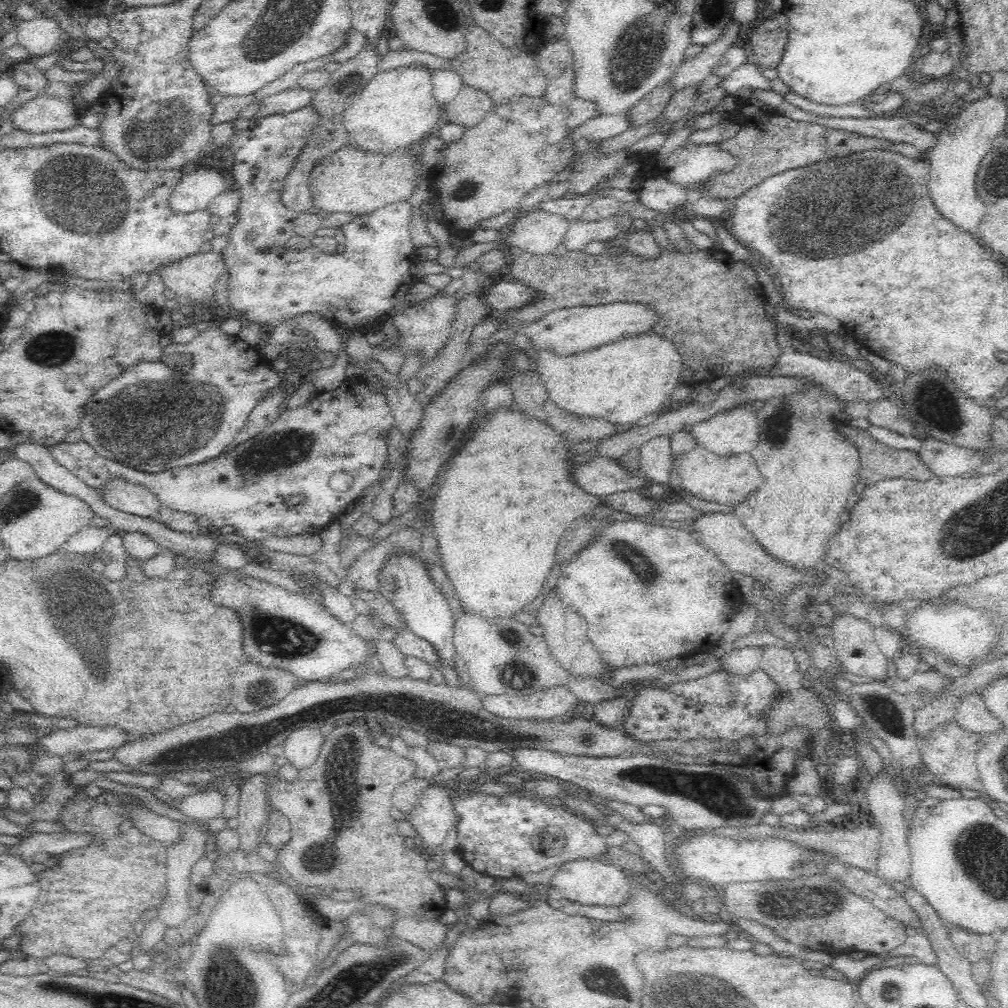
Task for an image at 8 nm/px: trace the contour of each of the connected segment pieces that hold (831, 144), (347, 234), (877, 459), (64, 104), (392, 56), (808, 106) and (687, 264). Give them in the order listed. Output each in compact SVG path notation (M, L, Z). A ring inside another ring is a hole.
M737 105L736 108L730 112L730 117L728 118L728 116L726 116L726 120L738 124L738 132L736 132L734 137L728 140L708 145L716 145L716 147L720 147L720 149L732 153L732 155L736 157L736 166L728 172L716 172L716 174L712 174L706 182L700 182L698 186L688 186L688 190L694 193L694 197L702 196L713 199L732 200L746 192L751 186L762 183L764 178L773 177L774 174L784 172L785 170L803 167L815 162L820 162L820 160L828 160L828 158L838 158L851 155L852 153L864 152L865 150L888 150L891 149L890 145L892 144L892 142L888 140L870 138L869 136L862 136L856 132L850 132L849 130L842 130L840 128L830 128L817 122L795 121L782 115L761 116L755 114L751 117L747 117L742 113L742 105Z
M311 104L289 113L270 114L264 118L254 117L249 120L247 126L237 129L235 140L228 144L233 158L232 179L237 186L233 188L238 189L240 196L238 209L234 212L236 224L228 232L228 242L221 251L225 271L229 274L226 283L229 306L238 311L239 318L245 317L251 323L258 323L264 335L297 314L306 313L320 315L336 330L340 327L349 332L358 330L364 335L389 322L398 332L397 342L393 345L404 354L404 361L410 357L420 357L423 365L439 357L441 348L445 347L451 337L457 301L454 294L439 291L418 304L411 304L407 300L410 287L418 280L410 270L412 262L416 260L416 248L408 229L412 216L409 202L390 204L374 212L358 215L340 226L339 230L342 231L345 242L344 251L340 254L326 254L312 245L299 251L285 247L290 237L295 234L293 226L299 214L284 206L281 190L306 141L320 121L321 114Z
M838 426L838 430L842 432L842 437L855 445L858 449L860 458L860 469L857 475L856 482L866 485L871 485L884 480L914 480L916 482L926 482L934 479L934 474L922 463L920 455L911 450L891 449L884 444L879 444L866 432L860 428L852 426Z
M42 94L22 103L9 115L15 129L28 133L66 130L80 125L80 116L71 100Z
M416 50L390 51L379 56L379 71L398 70L400 68L426 68L430 72L452 69L452 62L446 58L439 58L428 52Z
M792 91L783 94L786 102L812 114L818 116L829 116L829 117L854 117L854 118L870 118L875 114L870 113L859 104L859 102L847 104L844 106L830 106L814 103L804 97L794 94Z
M506 246L510 263L507 268L513 274L516 281L534 289L538 300L532 300L524 306L506 310L504 317L498 320L498 329L515 329L517 337L506 339L502 344L514 352L514 343L520 341L520 330L523 326L537 321L549 312L570 308L573 306L598 306L617 302L631 302L648 305L656 311L658 320L652 330L644 333L656 333L674 343L674 347L682 358L682 368L678 376L678 384L692 386L702 381L713 381L716 378L724 377L730 379L727 385L738 385L741 387L745 382L761 372L771 371L780 356L780 347L774 339L774 325L764 316L767 297L762 292L763 288L757 279L752 267L747 267L738 260L728 256L727 252L721 249L697 249L691 248L686 251L684 248L668 250L660 248L658 258L644 258L632 254L629 250L623 252L619 258L608 255L605 251L597 255L589 255L584 251L567 251L565 255L556 257L555 254L535 255L523 251L521 248ZM603 288L602 297L596 297L594 292Z

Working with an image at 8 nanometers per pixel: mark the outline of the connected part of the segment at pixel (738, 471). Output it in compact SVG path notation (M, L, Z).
M696 446L691 451L681 454L679 458L679 475L674 488L686 490L696 497L712 503L727 506L739 505L747 499L762 483L763 479L758 471L756 462L751 453L730 455L730 458L721 458L720 455Z

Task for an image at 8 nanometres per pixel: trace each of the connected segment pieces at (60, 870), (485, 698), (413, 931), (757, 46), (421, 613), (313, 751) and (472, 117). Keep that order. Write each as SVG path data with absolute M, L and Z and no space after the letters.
M80 786L72 794L72 798L58 812L56 823L62 825L64 833L90 833L92 841L86 846L52 855L54 865L35 874L41 892L26 918L14 926L12 935L19 935L21 943L16 957L44 960L55 954L63 954L83 961L102 957L112 946L116 947L134 932L134 924L140 919L140 914L151 913L153 908L158 909L162 905L168 893L165 871L167 847L133 825L131 812L136 807L141 809L146 806L138 797L106 789L102 789L98 796L89 797L84 787Z
M556 686L528 696L483 695L480 703L488 713L504 719L554 721L572 709L577 698L567 687Z
M416 918L397 920L389 929L396 939L406 940L413 946L428 952L428 956L446 946L446 932L449 926L440 921L422 921Z
M784 11L772 12L768 18L760 18L758 27L754 28L750 34L750 51L751 55L755 57L756 64L761 68L776 68L782 61L784 55L784 48L788 40L788 21Z
M402 553L392 557L382 568L379 574L380 584L378 590L385 596L396 610L400 611L400 617L408 631L428 641L434 651L438 662L432 668L439 670L444 677L444 686L458 688L464 685L465 677L456 672L454 657L457 652L453 645L453 626L455 613L444 599L443 592L432 583L428 571L424 569L424 559L421 555L408 555Z
M298 727L283 742L282 755L300 772L316 762L324 741L320 729Z
M463 85L456 98L442 106L442 112L445 113L448 122L466 128L480 124L484 115L492 110L492 105L490 95Z

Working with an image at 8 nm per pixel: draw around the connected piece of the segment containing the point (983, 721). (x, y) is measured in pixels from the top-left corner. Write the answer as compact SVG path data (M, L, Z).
M977 693L962 699L954 719L964 730L980 736L1006 730L1003 722L986 709L981 695Z

